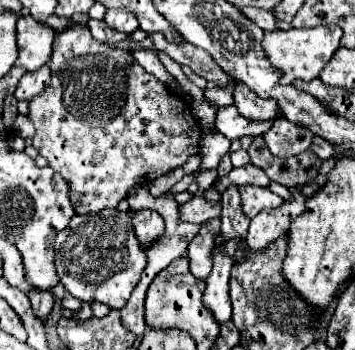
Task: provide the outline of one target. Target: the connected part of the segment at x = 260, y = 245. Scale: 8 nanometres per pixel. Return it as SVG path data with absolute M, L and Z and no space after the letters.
M299 192L291 200L287 200L281 208L263 210L261 214L257 214L257 218L251 220L247 246L253 252L261 252L267 246L271 246L277 238L287 236L291 222L299 214L303 214L303 210L305 210L305 198Z

